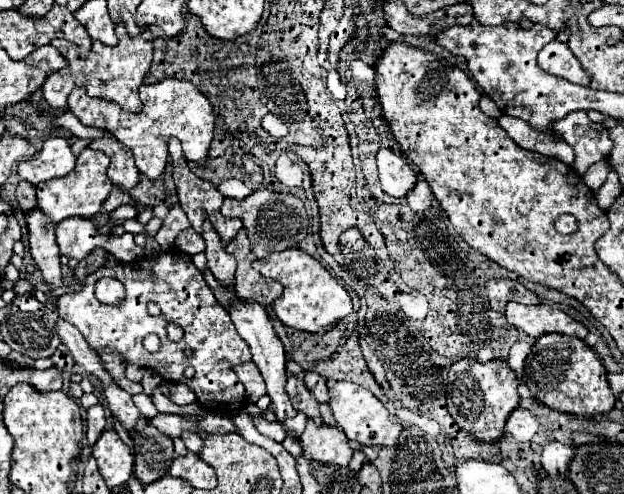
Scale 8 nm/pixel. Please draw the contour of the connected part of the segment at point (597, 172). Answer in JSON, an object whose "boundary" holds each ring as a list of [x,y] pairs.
{"boundary":[[[599,161],[597,165],[591,165],[589,173],[585,173],[583,177],[585,185],[593,191],[597,191],[605,183],[605,179],[607,179],[607,161]]]}

